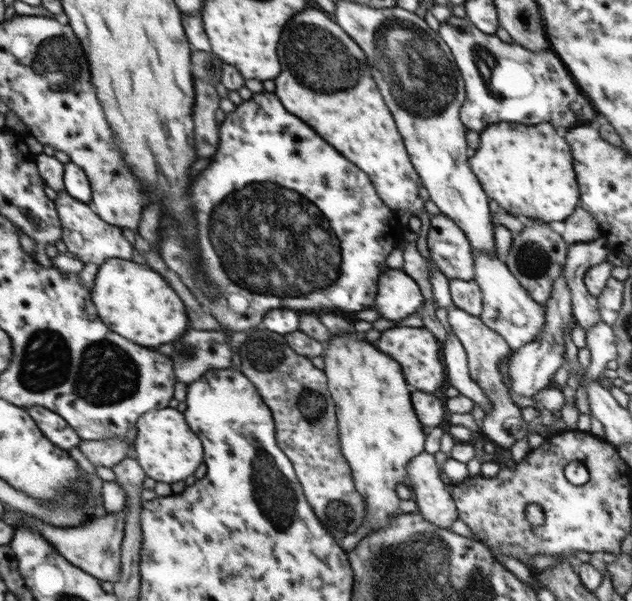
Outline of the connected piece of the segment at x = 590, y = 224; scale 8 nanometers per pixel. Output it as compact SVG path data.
M580 205L566 218L564 224L564 232L561 235L568 245L592 242L601 236L601 226L590 211L584 210Z

